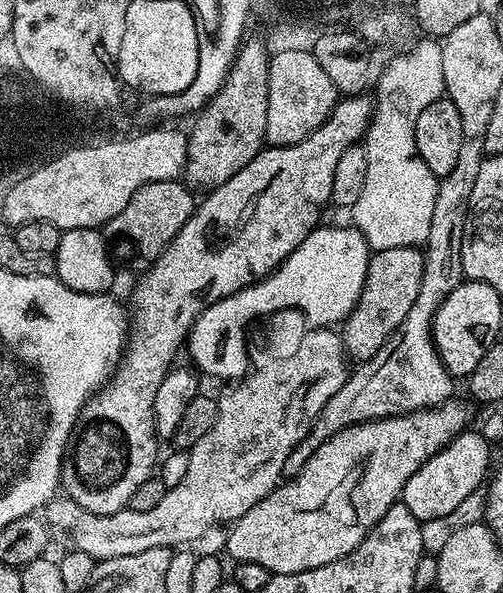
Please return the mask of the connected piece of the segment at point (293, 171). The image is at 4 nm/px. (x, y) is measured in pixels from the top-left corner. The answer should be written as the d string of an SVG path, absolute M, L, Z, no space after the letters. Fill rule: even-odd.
M369 96L346 97L335 105L329 119L299 145L263 148L240 172L223 185L209 190L204 196L206 198L197 202L194 214L184 227L180 227L176 239L172 239L172 243L168 243L165 251L147 268L150 270L139 279L130 297L134 313L132 309L124 356L118 362L114 376L82 408L82 426L62 462L61 492L84 507L84 511L92 511L92 515L112 515L127 508L136 487L155 476L160 461L160 441L154 432L156 391L160 391L160 383L175 364L178 348L187 344L190 328L206 306L267 277L292 251L296 251L296 247L300 247L300 243L304 243L312 230L319 228L322 204L327 204L332 195L336 162L350 145L357 145L365 138L373 116L374 107Z

